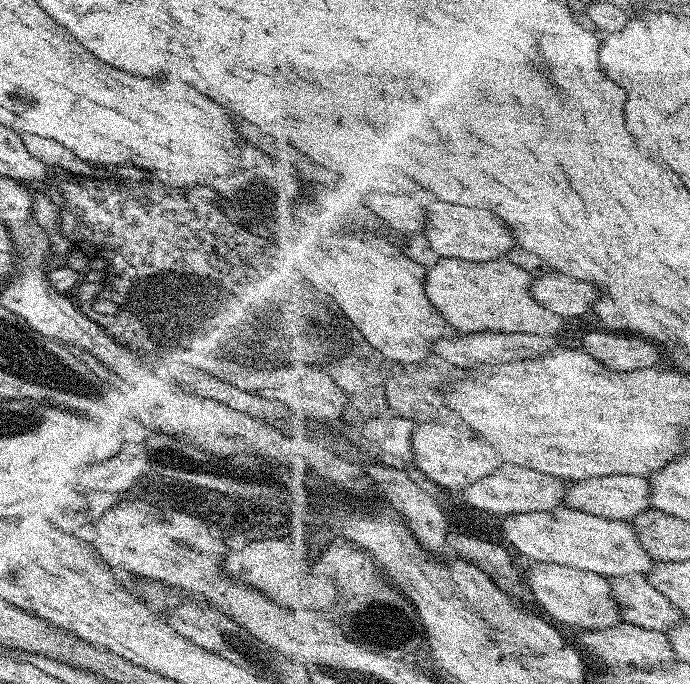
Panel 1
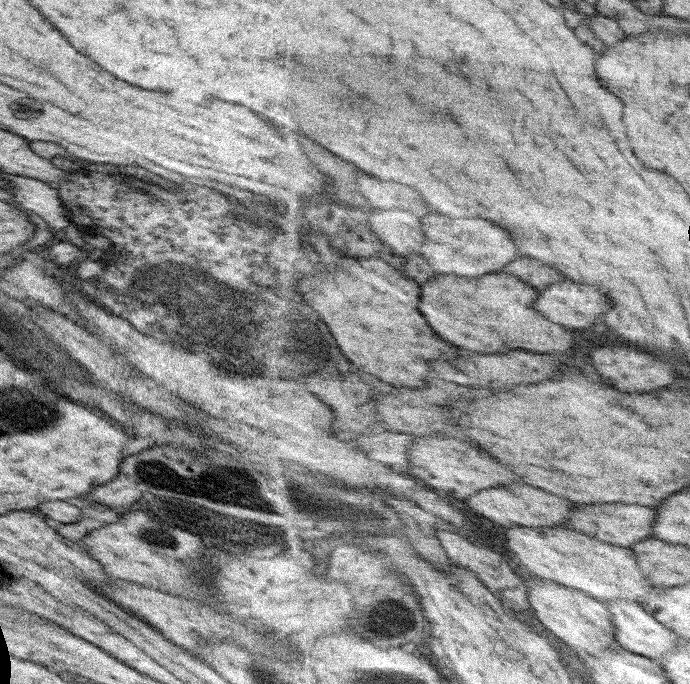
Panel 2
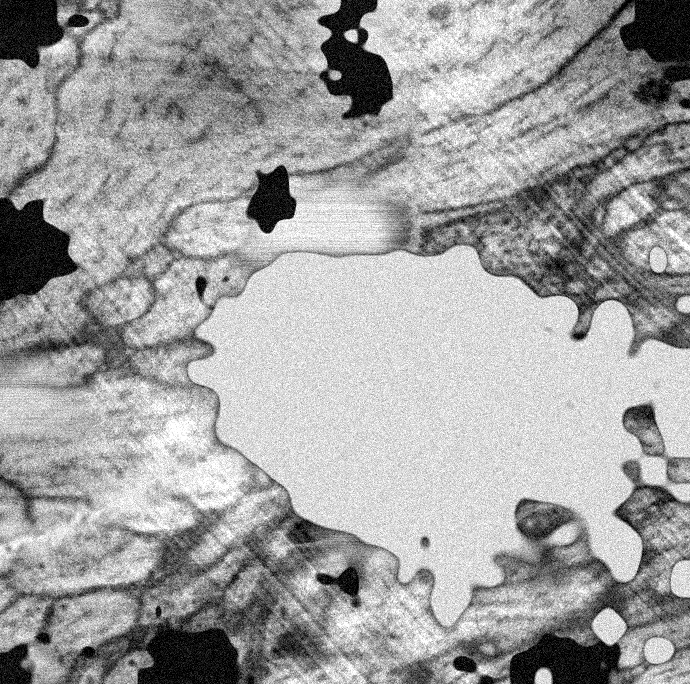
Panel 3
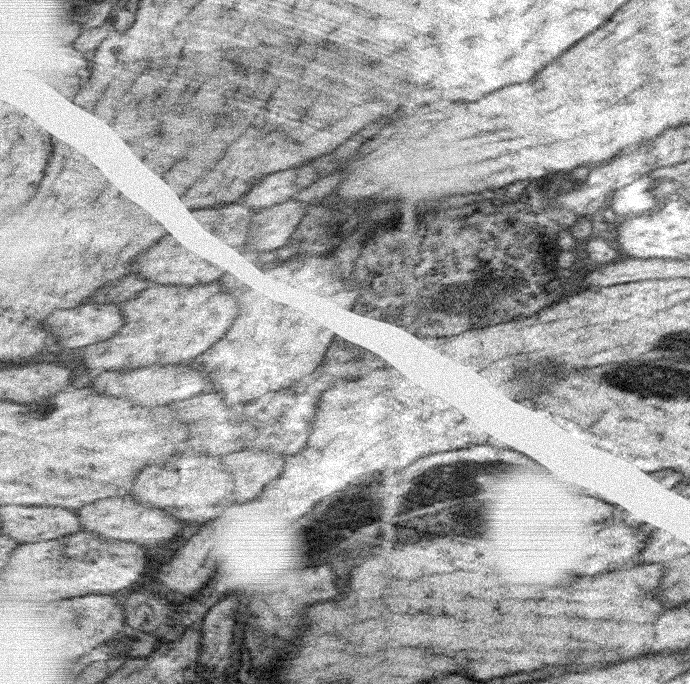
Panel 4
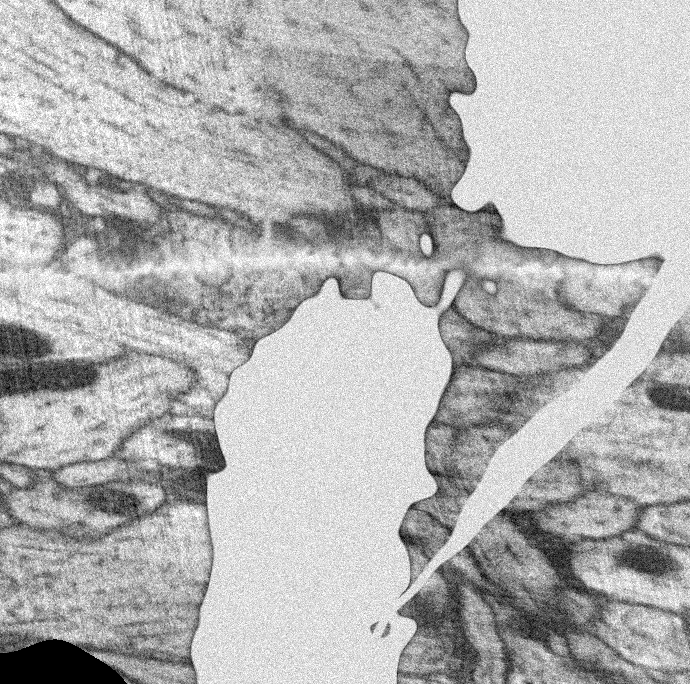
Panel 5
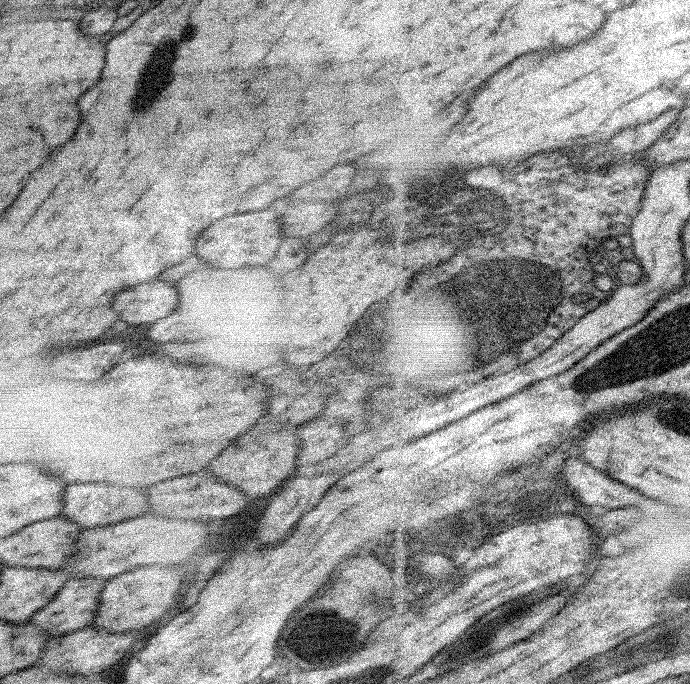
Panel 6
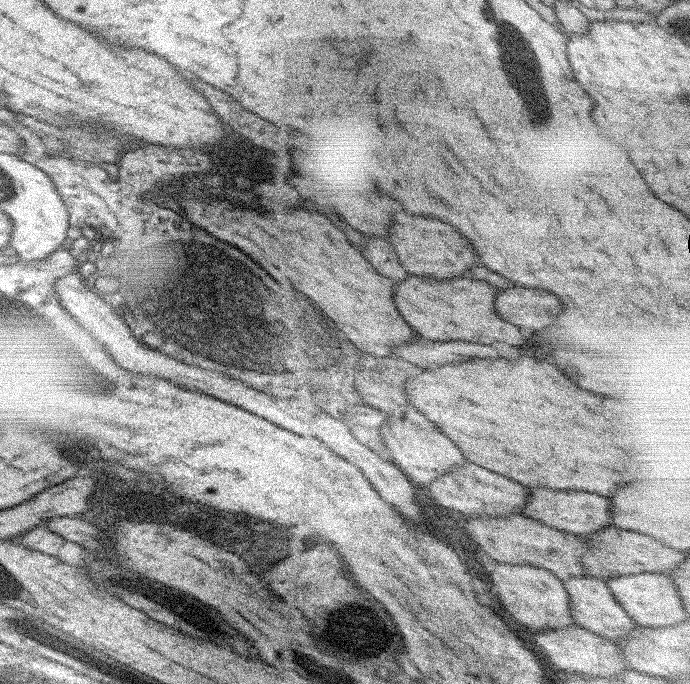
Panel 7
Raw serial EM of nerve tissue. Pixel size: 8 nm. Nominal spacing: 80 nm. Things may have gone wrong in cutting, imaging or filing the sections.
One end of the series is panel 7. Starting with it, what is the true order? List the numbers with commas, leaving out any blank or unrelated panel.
7, 6, 1, 2, 3, 4, 5

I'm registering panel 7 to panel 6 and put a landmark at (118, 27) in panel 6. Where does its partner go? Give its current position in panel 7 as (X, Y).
(561, 26)

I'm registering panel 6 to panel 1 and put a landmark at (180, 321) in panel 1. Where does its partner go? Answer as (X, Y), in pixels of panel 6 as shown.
(502, 311)

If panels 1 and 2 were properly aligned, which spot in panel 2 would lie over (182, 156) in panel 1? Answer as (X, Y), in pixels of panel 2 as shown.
(187, 151)

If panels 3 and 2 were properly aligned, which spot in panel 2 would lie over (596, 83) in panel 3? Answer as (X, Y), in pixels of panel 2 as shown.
(89, 99)

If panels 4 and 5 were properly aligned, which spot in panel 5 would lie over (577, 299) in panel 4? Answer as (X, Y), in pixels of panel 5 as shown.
(113, 298)

